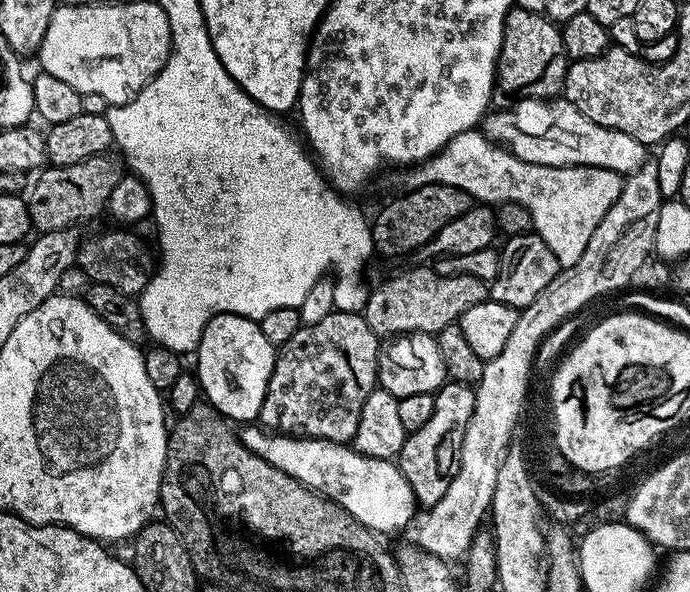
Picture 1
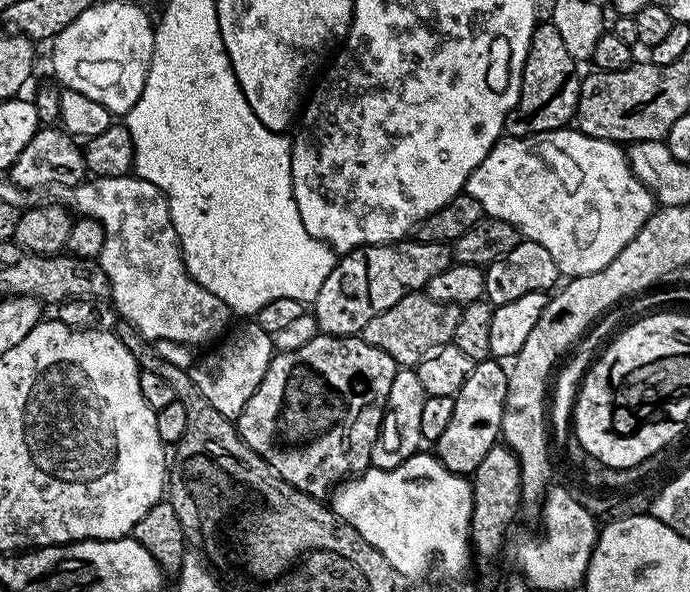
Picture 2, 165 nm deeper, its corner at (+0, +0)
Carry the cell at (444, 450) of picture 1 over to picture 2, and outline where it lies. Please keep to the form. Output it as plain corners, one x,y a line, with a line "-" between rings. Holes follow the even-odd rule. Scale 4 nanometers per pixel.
489,358
473,363
472,372
457,390
454,402
454,415
446,426
442,438
434,442
434,454
446,470
460,476
468,476
478,470
482,458
501,439
502,414
506,410
506,388
508,374
499,359

